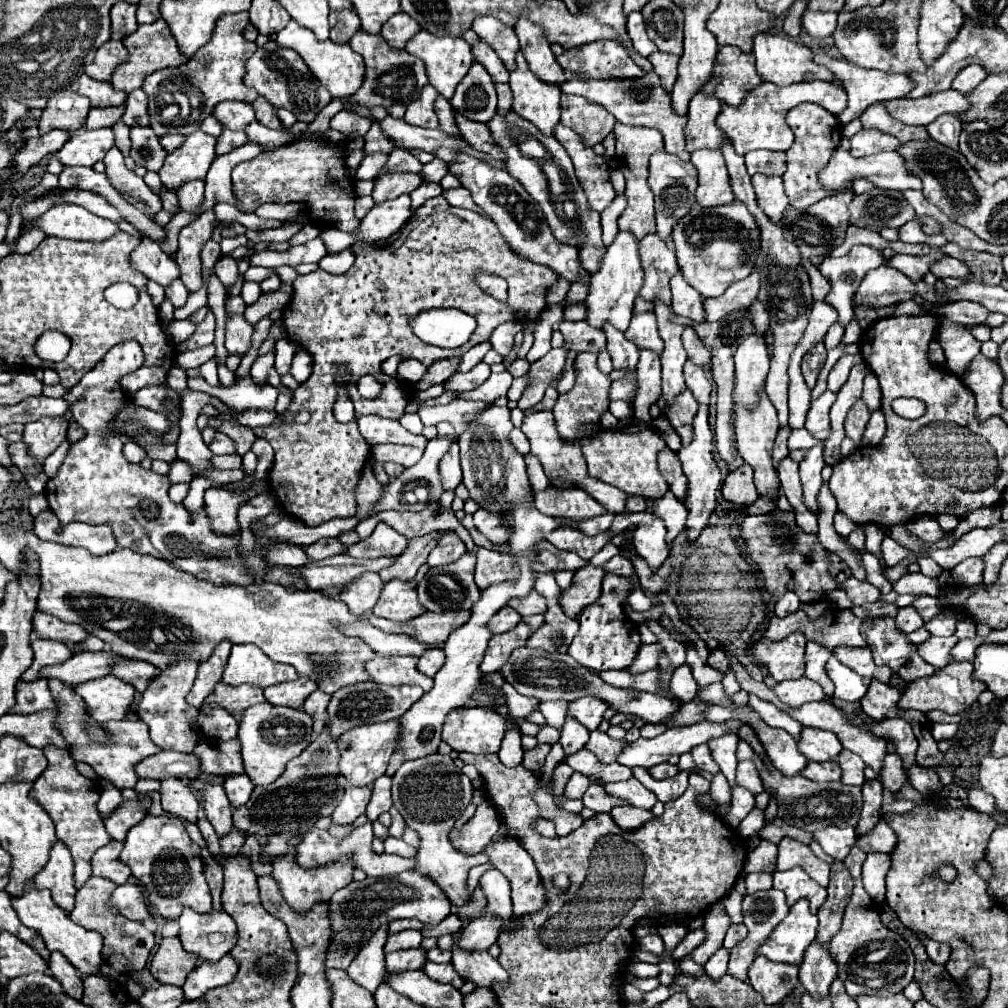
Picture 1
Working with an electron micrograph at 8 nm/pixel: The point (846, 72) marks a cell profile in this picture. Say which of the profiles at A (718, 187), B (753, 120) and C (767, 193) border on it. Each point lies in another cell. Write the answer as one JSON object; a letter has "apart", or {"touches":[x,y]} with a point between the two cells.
{"A":"apart","B":{"touches":[846,101]},"C":"apart"}

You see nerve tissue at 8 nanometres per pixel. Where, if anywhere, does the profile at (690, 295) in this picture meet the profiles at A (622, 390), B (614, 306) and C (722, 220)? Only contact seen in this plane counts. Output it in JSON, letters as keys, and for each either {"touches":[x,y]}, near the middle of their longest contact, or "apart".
{"A":"apart","B":"apart","C":{"touches":[691,285]}}

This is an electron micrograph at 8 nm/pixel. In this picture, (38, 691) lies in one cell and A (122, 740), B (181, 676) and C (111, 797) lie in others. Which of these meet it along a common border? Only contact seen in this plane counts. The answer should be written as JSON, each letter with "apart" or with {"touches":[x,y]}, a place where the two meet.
{"A":{"touches":[51,693]},"B":"apart","C":"apart"}

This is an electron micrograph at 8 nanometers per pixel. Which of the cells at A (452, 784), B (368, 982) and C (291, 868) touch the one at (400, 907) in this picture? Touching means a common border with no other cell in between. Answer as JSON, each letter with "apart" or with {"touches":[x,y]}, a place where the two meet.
{"A":{"touches":[435,883]},"B":{"touches":[362,939]},"C":{"touches":[340,889]}}

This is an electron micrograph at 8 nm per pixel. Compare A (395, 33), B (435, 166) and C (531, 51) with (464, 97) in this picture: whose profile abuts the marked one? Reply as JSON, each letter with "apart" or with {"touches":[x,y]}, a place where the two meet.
{"A":"apart","B":"apart","C":"apart"}

